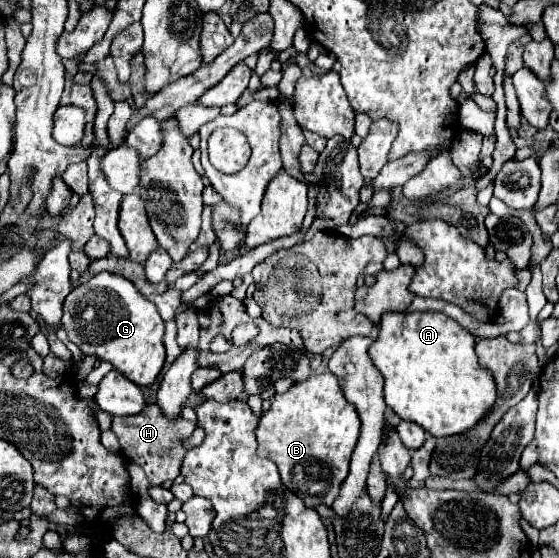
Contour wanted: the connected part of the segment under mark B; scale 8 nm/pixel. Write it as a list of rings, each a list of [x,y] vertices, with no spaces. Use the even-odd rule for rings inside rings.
[[[331,371],[313,375],[273,397],[271,409],[261,415],[255,431],[259,443],[257,453],[279,467],[283,485],[303,499],[307,507],[331,507],[349,473],[359,425],[357,409],[343,397],[337,377]]]

